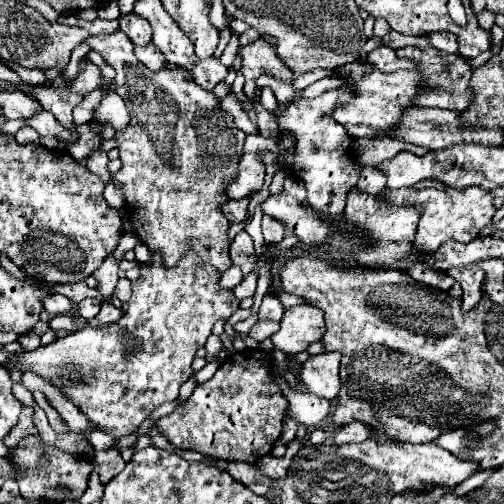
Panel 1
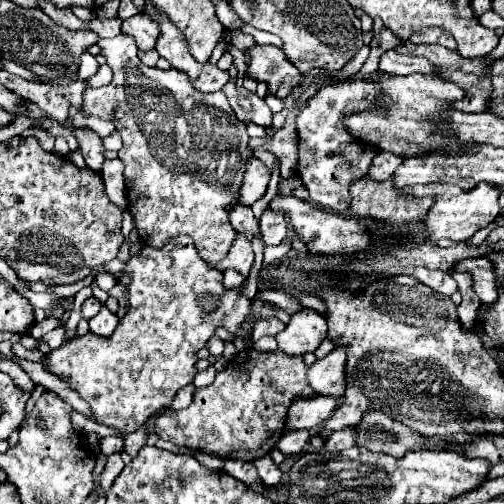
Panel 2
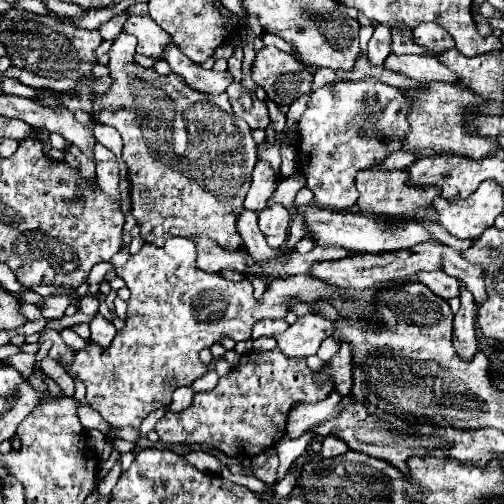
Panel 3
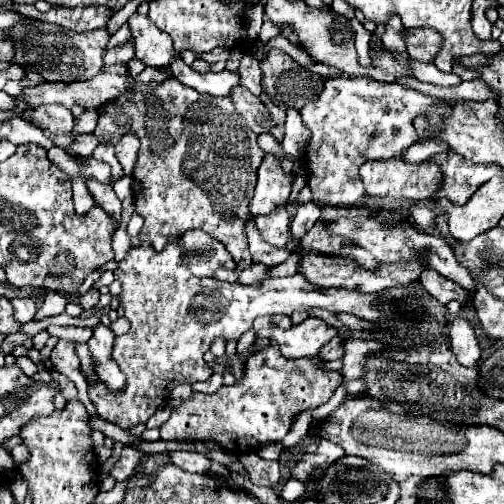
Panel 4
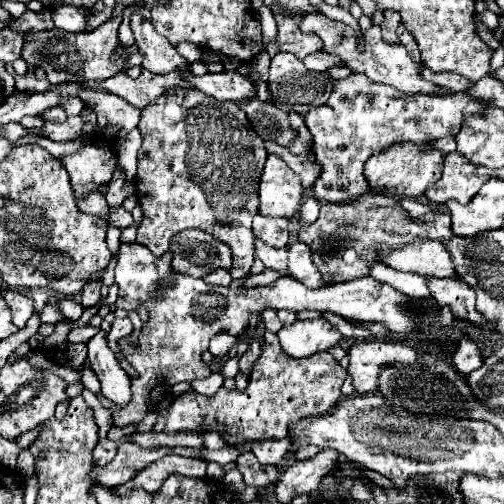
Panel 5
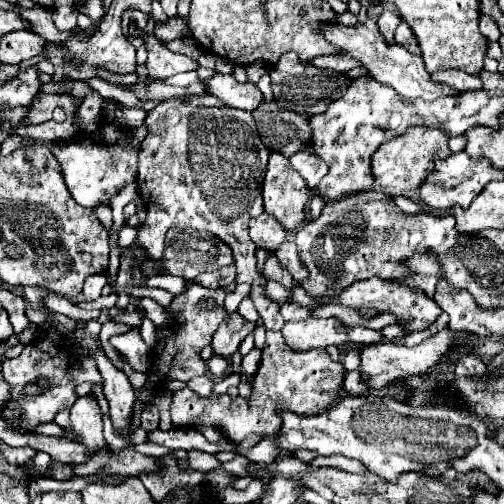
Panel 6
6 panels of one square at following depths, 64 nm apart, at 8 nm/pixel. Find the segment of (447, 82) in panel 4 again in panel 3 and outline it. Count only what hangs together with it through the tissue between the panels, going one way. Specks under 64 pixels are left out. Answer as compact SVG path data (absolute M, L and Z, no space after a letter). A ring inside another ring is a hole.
M390 54L384 60L384 68L394 70L394 72L402 72L408 78L418 80L418 82L448 82L448 84L458 82L458 76L452 70L448 70L436 58L430 58L430 56L426 58L426 56Z

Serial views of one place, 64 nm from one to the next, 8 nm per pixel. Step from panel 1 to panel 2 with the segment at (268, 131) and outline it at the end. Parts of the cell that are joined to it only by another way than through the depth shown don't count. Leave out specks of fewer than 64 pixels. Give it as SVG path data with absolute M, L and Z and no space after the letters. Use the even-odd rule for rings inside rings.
M228 82L222 90L228 96L228 102L238 120L258 124L264 129L270 127L273 114L262 98L258 98L254 92L248 92L244 88L236 88L234 82Z

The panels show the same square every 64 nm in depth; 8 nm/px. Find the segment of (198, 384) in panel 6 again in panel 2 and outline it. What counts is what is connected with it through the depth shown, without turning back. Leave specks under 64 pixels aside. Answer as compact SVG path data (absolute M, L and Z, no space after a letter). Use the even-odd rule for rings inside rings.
M208 366L206 370L202 370L202 372L198 372L196 374L196 378L194 378L194 386L196 388L204 388L204 386L210 386L212 382L214 382L214 376L216 376L216 370L214 370L214 366Z

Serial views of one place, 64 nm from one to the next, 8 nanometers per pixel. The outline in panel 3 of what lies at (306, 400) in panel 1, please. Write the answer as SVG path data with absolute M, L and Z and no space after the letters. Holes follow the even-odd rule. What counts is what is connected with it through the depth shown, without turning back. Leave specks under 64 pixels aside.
M332 392L332 396L328 396L328 400L322 400L322 402L316 402L316 404L300 404L296 406L290 416L288 416L288 428L286 428L286 434L290 438L300 438L302 434L309 431L312 426L328 420L334 410L338 408L342 400L342 394L340 392Z

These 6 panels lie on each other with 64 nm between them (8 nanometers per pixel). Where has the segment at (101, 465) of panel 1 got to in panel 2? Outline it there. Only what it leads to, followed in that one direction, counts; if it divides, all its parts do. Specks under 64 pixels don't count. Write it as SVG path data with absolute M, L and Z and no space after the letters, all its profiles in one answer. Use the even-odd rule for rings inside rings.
M120 454L108 456L106 468L104 468L104 472L102 472L102 482L100 482L104 492L114 484L114 480L116 480L116 476L118 476L120 472L122 472L122 458L120 458Z

